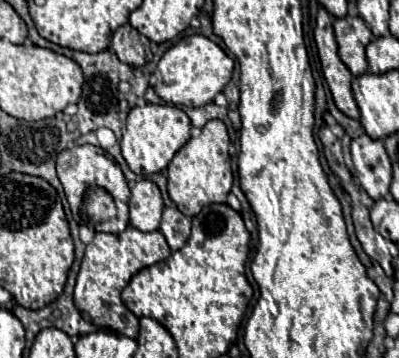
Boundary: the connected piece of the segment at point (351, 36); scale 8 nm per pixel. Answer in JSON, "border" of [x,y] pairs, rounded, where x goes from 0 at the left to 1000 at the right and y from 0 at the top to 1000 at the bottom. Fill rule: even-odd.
{"border":[[[855,47],[840,53],[840,109],[850,131],[850,159],[855,170],[875,187],[885,209],[905,209],[925,193],[920,159],[915,159],[915,131],[935,109],[930,81],[915,70],[915,59],[895,47]]]}

